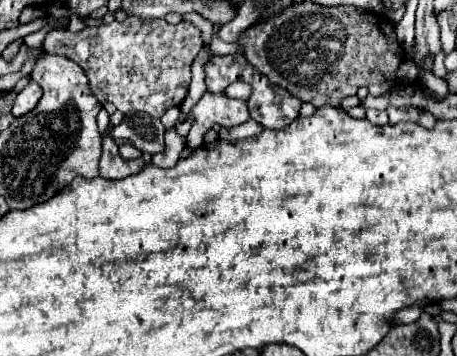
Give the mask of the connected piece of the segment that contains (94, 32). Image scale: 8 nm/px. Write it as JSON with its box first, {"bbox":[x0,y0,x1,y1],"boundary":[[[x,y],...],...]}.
{"bbox":[44,17,202,119],"boundary":[[[128,17],[126,21],[114,21],[114,23],[110,23],[110,25],[102,25],[102,27],[86,27],[86,29],[82,29],[82,31],[78,31],[78,33],[70,33],[68,29],[54,29],[54,31],[50,31],[48,35],[46,35],[46,39],[44,39],[44,51],[48,51],[48,53],[54,53],[54,55],[64,55],[64,57],[68,57],[68,59],[72,59],[74,63],[78,63],[82,69],[84,69],[84,73],[88,75],[88,79],[90,79],[90,89],[92,89],[92,93],[96,95],[96,99],[100,101],[100,103],[112,103],[118,111],[122,111],[122,113],[128,113],[128,111],[146,111],[148,115],[152,115],[152,117],[156,117],[156,119],[160,119],[162,115],[164,115],[164,111],[166,109],[170,109],[170,107],[180,107],[182,105],[182,101],[186,99],[186,95],[188,95],[188,85],[190,85],[190,65],[192,65],[192,61],[196,59],[196,55],[200,53],[200,49],[202,49],[202,33],[200,33],[200,29],[198,27],[194,27],[192,23],[188,23],[188,21],[182,21],[182,23],[178,23],[178,25],[170,25],[170,23],[166,23],[164,19],[142,19],[142,17]]]}

